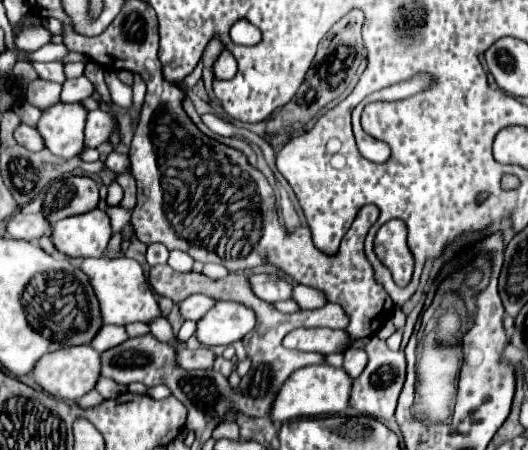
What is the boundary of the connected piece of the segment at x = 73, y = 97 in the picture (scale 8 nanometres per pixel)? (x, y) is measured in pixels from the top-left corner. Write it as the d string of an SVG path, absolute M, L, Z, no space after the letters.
M80 76L80 78L74 78L74 80L66 80L62 84L60 102L80 102L84 98L90 98L92 92L94 92L94 86L86 76Z

